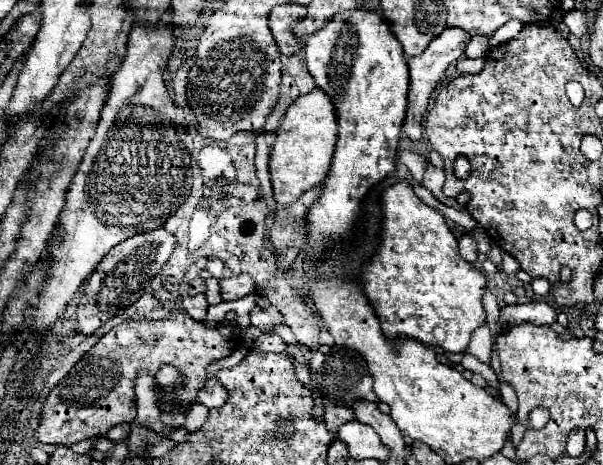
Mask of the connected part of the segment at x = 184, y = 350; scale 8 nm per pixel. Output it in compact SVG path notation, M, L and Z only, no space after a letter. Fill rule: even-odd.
M172 312L158 322L126 322L114 326L100 342L72 368L48 394L36 440L52 446L72 446L80 440L92 436L104 436L112 426L122 422L132 422L136 418L134 408L134 378L136 370L144 368L152 376L162 364L172 364L186 374L186 382L176 396L180 402L196 402L198 390L206 382L206 368L214 360L232 354L242 344L236 340L226 340L220 336L218 328L206 328L202 322L196 322L186 312Z

